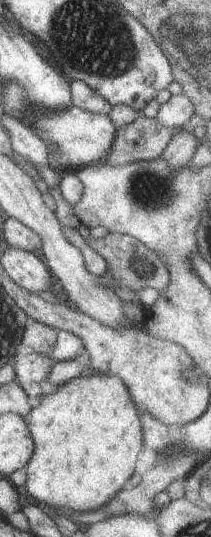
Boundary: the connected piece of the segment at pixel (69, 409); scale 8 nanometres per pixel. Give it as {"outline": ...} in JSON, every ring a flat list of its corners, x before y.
{"outline":[[93,372,90,377,78,377,61,384,53,394,46,395,40,405,25,417,35,451,26,465,28,471,26,493,37,504,44,503,68,514,99,509,128,486,136,462,146,457,143,442,143,424,139,410,128,391,128,385,116,375]]}

